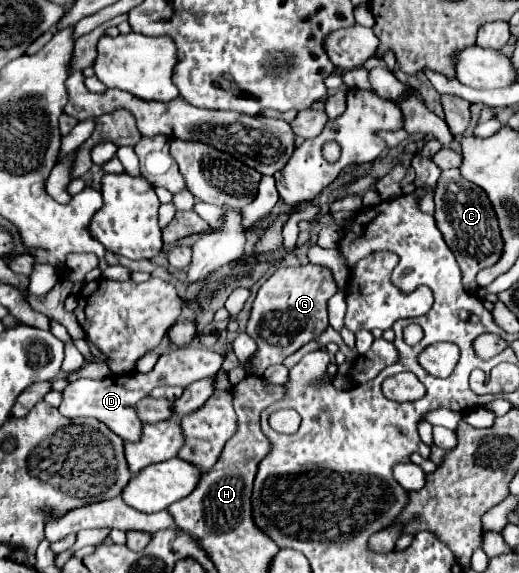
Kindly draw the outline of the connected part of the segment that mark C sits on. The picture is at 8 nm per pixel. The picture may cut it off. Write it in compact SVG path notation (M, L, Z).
M458 168L442 170L438 178L434 202L436 202L434 218L438 230L442 232L446 244L452 248L456 262L462 270L462 286L466 288L466 292L474 294L478 270L492 266L502 256L502 232L498 228L498 218L494 216L494 208L486 192L482 192L482 188L478 188L476 184L470 184L458 172Z

